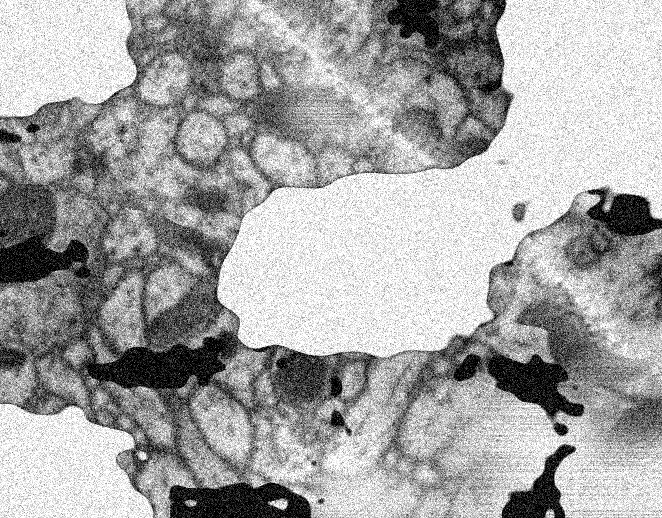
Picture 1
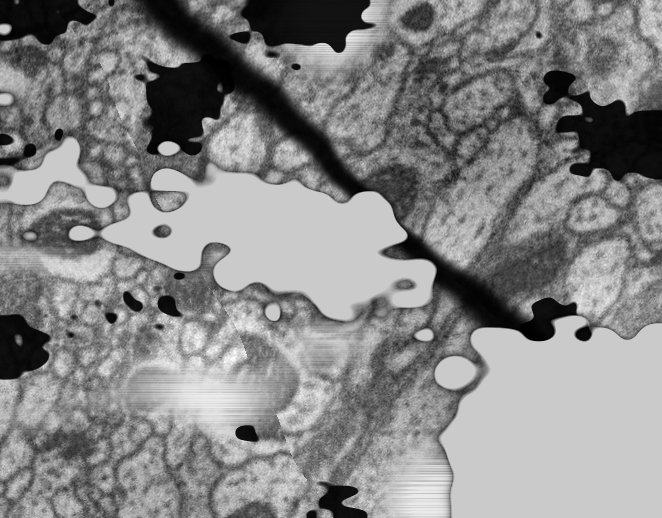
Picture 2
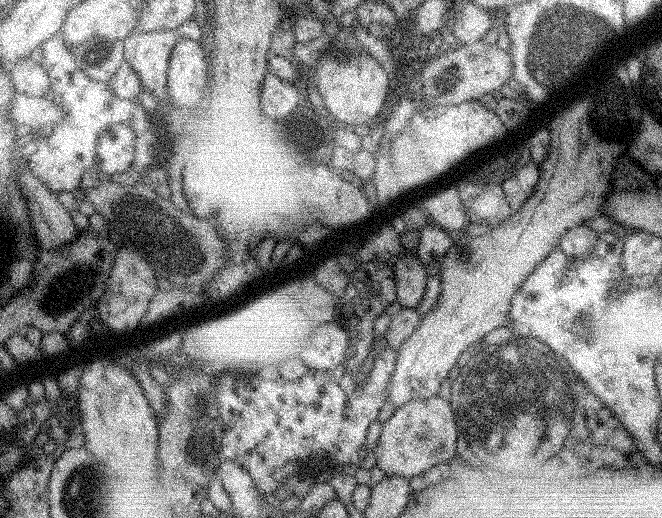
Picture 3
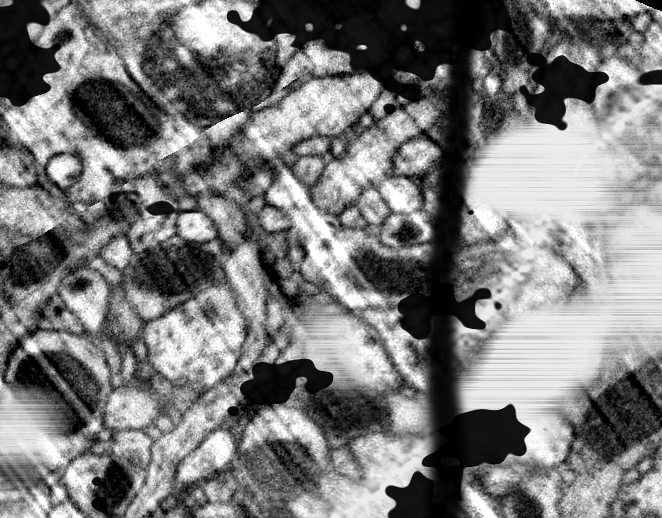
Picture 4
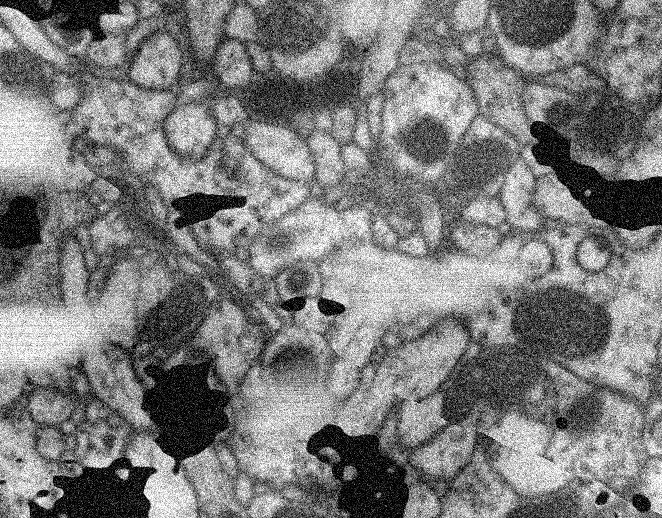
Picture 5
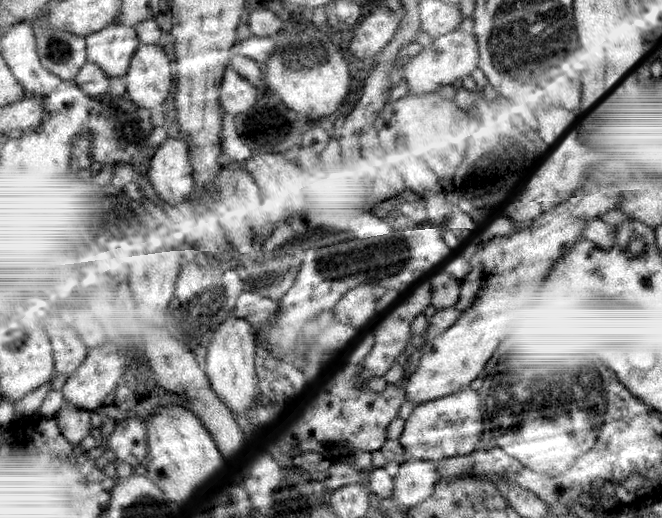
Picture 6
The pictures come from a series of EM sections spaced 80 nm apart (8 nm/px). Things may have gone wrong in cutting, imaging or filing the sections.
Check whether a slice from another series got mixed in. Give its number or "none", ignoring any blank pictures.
2

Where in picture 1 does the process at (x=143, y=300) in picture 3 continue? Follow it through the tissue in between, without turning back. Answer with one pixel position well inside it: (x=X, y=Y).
(x=122, y=316)

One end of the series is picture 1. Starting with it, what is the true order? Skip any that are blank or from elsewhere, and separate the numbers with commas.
1, 5, 4, 6, 3

